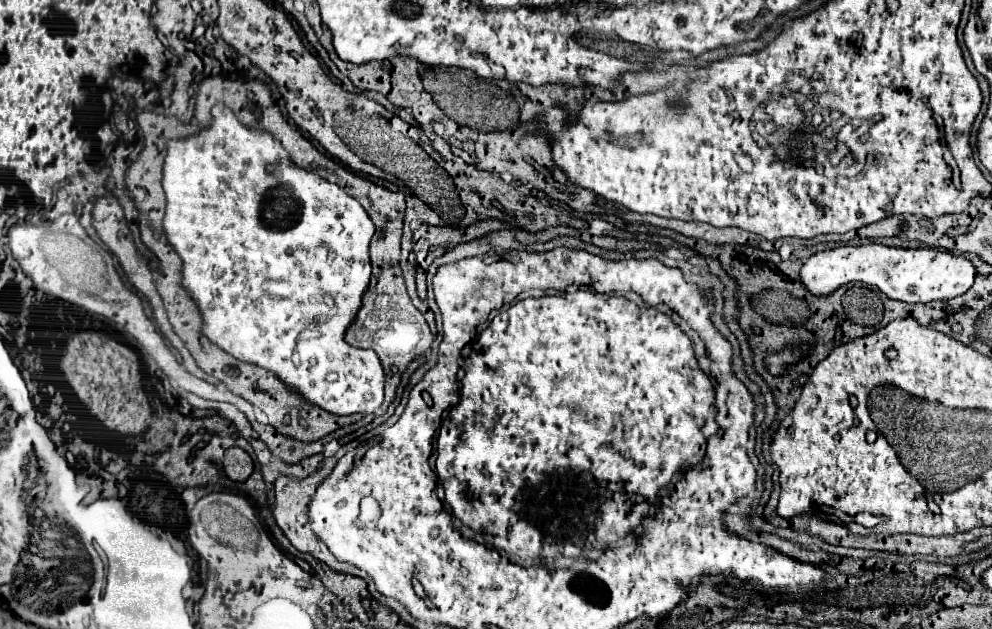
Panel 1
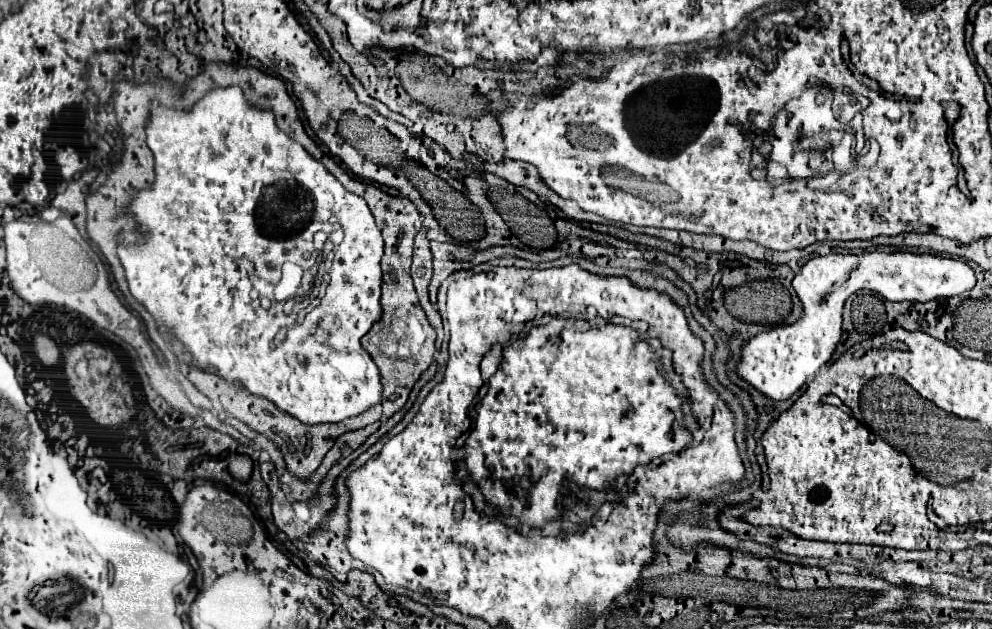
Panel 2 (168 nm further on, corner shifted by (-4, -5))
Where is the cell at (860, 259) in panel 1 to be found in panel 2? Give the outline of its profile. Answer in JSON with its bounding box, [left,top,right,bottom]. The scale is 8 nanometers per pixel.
[736,251,976,401]

